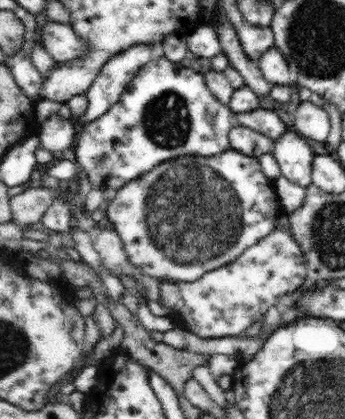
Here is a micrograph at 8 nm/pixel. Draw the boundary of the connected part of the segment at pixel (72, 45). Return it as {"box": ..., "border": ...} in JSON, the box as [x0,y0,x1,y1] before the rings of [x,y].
{"box":[40,21,88,62],"border":[[[53,21],[41,27],[40,44],[57,62],[75,60],[88,53],[88,44],[68,24]]]}

